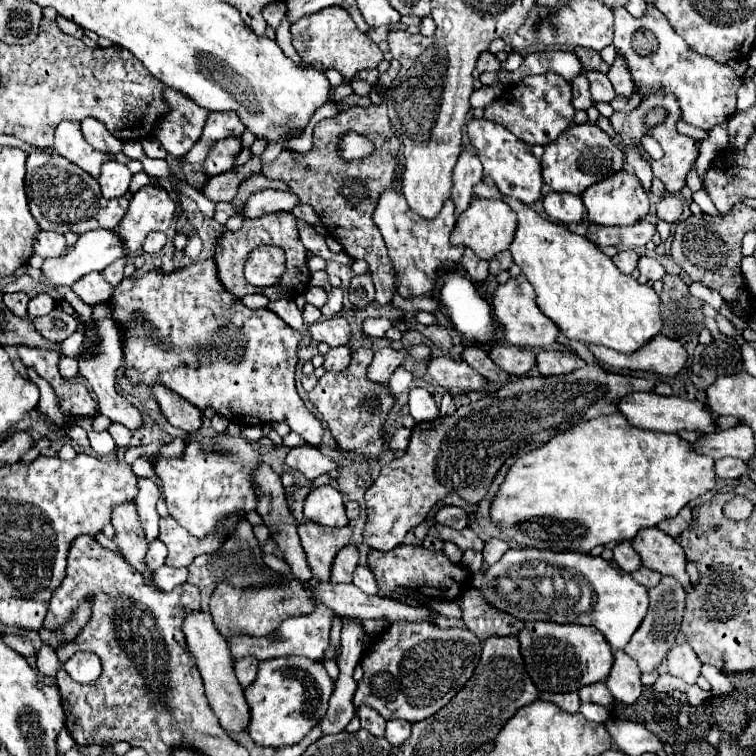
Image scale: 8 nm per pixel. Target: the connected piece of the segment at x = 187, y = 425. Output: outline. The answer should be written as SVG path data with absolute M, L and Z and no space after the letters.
M154 383L150 387L150 393L158 401L160 411L170 421L170 425L178 427L184 433L194 433L202 427L202 411L188 403L184 397L166 389L162 383Z

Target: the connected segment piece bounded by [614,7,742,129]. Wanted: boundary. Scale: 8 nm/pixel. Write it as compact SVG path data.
M624 7L614 9L614 45L620 55L626 57L632 73L632 81L642 97L648 93L674 93L678 97L682 117L686 123L700 129L712 129L726 123L736 113L736 91L742 81L728 65L720 65L710 57L700 57L696 51L684 45L682 37L670 29L668 19L658 9L648 9L642 19L634 19Z

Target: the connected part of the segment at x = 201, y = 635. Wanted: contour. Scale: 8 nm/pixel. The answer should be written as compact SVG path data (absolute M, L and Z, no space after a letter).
M202 611L190 613L184 619L184 635L186 635L186 641L188 641L190 653L196 659L196 665L200 669L200 675L204 679L204 689L206 689L208 703L210 703L214 715L218 717L222 729L228 731L228 733L246 731L246 727L250 723L250 705L248 705L248 701L244 697L244 689L236 681L234 663L232 663L232 655L230 655L228 643L216 631L212 615L210 613L202 613Z

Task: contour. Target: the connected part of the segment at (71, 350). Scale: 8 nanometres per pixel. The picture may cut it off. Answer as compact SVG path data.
M78 329L76 333L72 333L72 335L62 343L62 349L68 351L68 357L74 357L76 349L78 349L82 343L84 343L84 333Z

